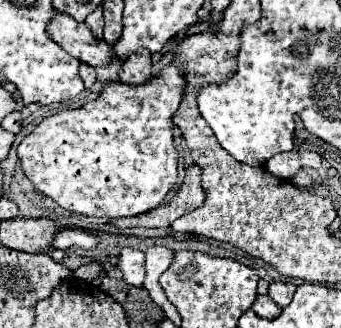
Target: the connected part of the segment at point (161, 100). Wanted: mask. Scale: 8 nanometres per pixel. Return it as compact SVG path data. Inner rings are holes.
M169 61L159 75L141 85L105 83L95 101L79 109L59 111L45 117L17 147L21 169L43 195L59 207L91 217L131 217L161 205L177 183L179 153L173 147L173 115L185 95L187 77L183 67Z

